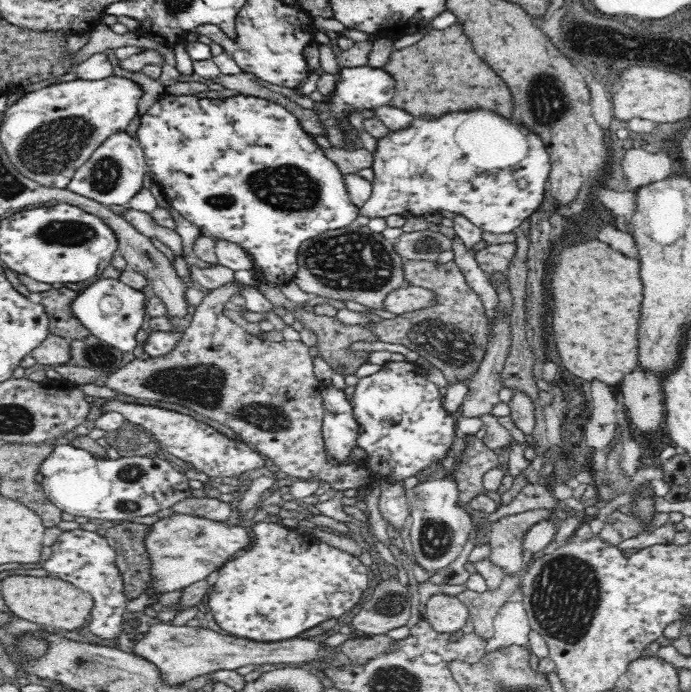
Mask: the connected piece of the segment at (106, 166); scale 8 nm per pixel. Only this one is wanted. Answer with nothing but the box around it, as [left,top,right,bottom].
[67,131,148,207]

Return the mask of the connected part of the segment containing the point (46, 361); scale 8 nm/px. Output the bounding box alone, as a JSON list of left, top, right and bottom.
[29,333,72,367]

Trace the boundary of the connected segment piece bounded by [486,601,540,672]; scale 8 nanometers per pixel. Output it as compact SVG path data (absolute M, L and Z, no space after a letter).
M505 602L494 617L495 633L487 640L486 651L496 652L508 646L522 646L531 652L530 665L539 671L540 658L534 655L530 647L530 626L524 604L522 602Z

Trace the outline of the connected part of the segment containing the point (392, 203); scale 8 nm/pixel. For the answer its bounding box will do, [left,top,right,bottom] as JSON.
[359,110,552,234]

